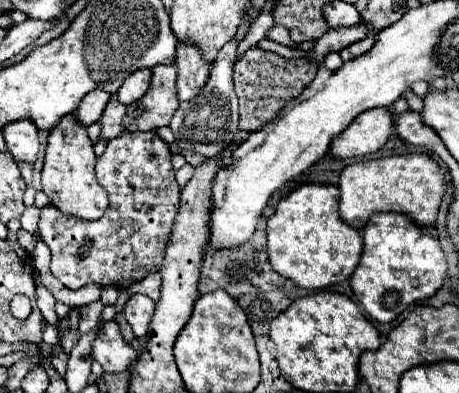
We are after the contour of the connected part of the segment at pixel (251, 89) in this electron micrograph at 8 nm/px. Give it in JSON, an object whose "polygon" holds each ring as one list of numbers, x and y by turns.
{"polygon":[[257,45,251,47,237,63,235,63,235,93,239,97,239,113,241,113,241,129,243,131,259,131,265,123,275,119,279,111,301,91,311,85,317,75,317,63,309,63,309,59,285,59,277,53,269,53,259,49]]}

